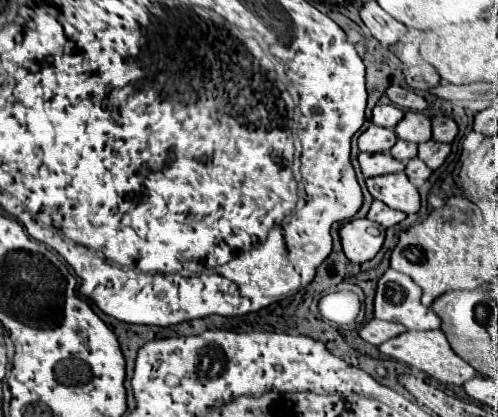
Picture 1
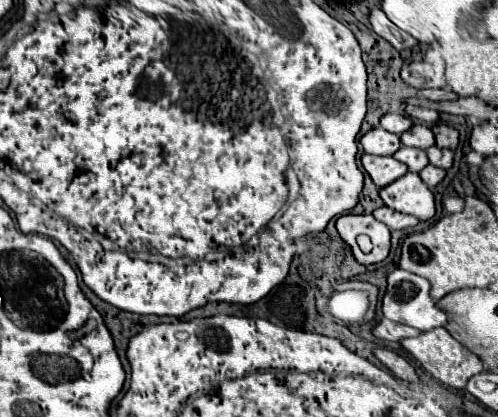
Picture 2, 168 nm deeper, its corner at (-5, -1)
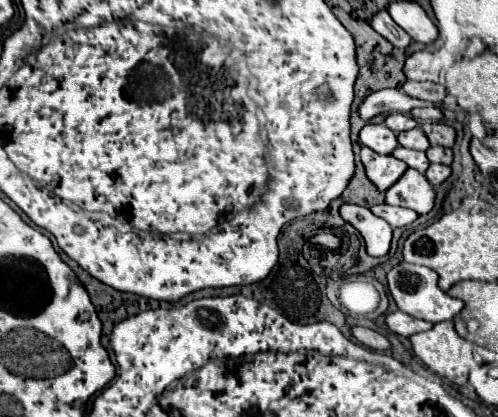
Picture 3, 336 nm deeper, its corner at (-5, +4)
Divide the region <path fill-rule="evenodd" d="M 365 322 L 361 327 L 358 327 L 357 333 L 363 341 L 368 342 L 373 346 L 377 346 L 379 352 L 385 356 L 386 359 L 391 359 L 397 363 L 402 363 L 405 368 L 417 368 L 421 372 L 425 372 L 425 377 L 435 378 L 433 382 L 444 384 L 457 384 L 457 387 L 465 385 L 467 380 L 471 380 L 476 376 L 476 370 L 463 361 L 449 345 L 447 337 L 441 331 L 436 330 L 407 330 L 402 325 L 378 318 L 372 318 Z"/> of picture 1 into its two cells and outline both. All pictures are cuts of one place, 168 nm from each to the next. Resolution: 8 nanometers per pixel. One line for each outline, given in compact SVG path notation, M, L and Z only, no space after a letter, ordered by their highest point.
M378 318L372 319L373 320L365 322L356 330L363 341L368 342L373 346L379 347L383 342L390 340L394 336L398 336L398 334L406 332L407 330L407 328L402 325L393 322L378 320Z
M441 329L423 331L406 330L406 332L398 334L398 336L394 336L390 340L380 344L378 349L386 359L402 363L407 369L409 369L409 366L417 368L417 370L425 372L423 376L435 378L433 382L441 386L444 384L457 384L457 387L460 387L477 374L476 370L470 364L463 361L453 351Z

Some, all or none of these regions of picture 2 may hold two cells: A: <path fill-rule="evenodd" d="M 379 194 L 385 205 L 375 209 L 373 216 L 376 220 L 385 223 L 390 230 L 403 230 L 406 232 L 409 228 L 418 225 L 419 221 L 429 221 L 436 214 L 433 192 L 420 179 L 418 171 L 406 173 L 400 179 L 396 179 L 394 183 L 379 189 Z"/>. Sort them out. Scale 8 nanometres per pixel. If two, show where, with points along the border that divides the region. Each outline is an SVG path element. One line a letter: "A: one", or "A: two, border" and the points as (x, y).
A: two, border (385, 203), (396, 210), (414, 215), (419, 220)

